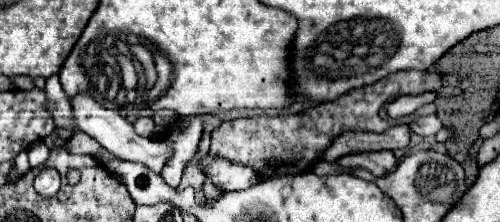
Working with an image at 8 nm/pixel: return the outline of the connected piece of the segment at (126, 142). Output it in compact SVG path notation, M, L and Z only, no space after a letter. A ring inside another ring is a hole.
M76 94L76 98L70 98L72 104L72 114L74 114L74 122L78 126L80 132L92 136L94 140L98 140L104 148L108 148L112 154L120 156L122 160L132 160L132 162L142 162L146 164L152 172L160 174L160 170L164 168L164 162L168 162L170 152L166 142L158 142L158 140L150 140L144 138L140 134L134 132L134 126L128 124L118 112L108 110L104 106L100 106L90 94Z

